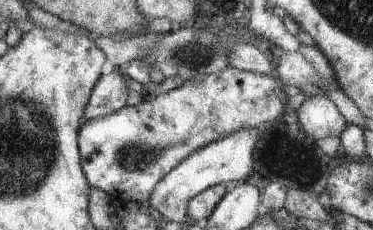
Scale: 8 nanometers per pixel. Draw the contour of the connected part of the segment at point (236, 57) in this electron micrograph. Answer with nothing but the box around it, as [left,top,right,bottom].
[227,42,275,74]

